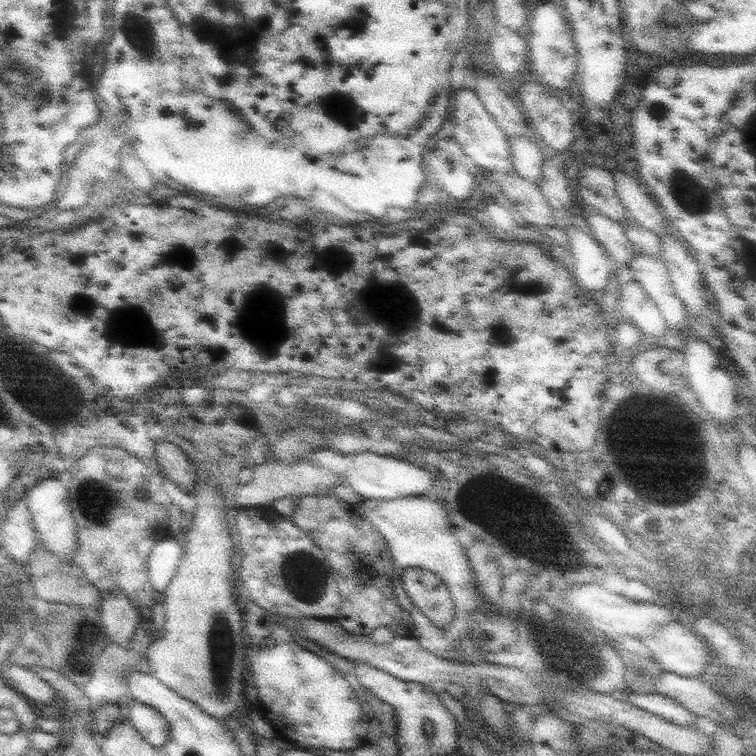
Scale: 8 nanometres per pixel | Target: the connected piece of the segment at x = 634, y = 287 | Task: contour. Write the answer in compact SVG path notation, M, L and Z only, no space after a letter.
M627 282L621 286L619 304L621 304L623 316L629 322L633 322L635 326L639 326L643 334L651 334L657 338L665 332L671 334L657 304L653 304L653 300L645 294L645 290L639 286L639 282Z

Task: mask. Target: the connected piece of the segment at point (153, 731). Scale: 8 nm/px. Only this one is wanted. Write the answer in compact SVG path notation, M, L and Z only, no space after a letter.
M131 700L127 710L127 720L151 746L163 748L169 742L169 722L149 704Z

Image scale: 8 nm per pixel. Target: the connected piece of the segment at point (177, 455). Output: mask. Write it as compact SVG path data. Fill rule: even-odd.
M157 442L153 452L159 464L161 476L167 482L171 480L185 494L193 492L195 482L197 482L197 466L189 460L189 456L181 448L169 442Z

